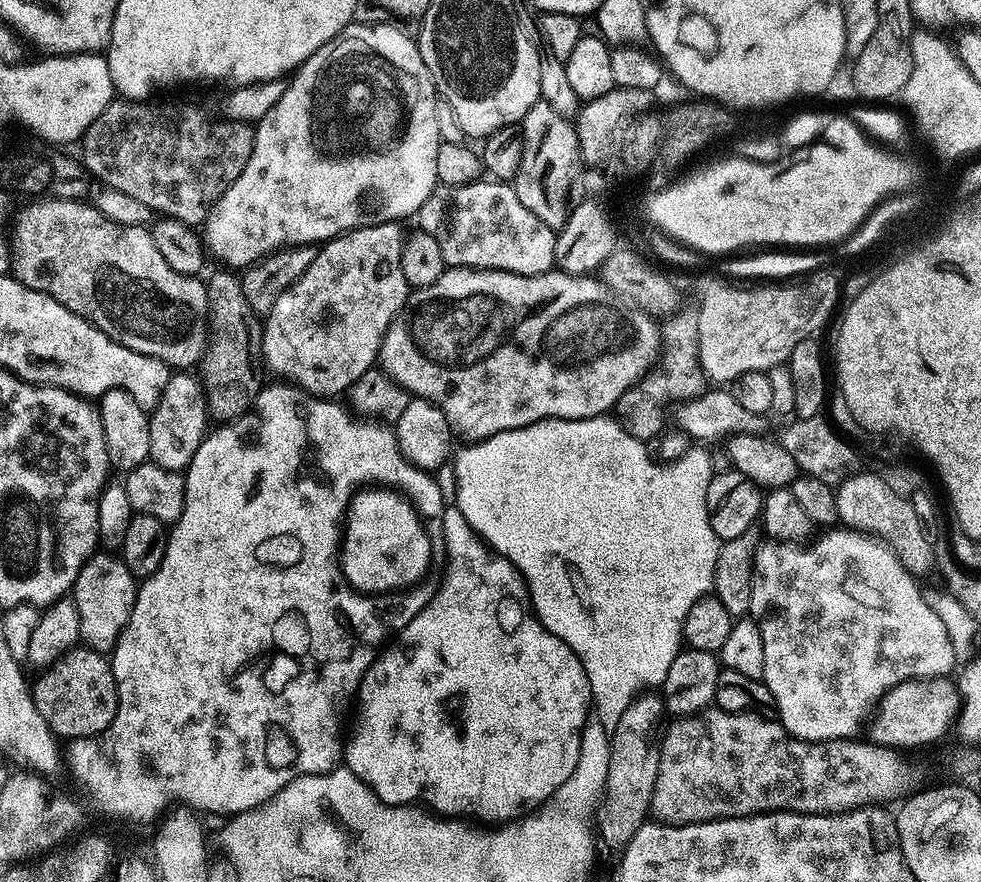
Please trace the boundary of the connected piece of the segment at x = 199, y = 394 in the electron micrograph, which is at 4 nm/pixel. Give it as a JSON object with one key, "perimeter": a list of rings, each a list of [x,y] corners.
{"perimeter":[[[180,370],[169,375],[166,390],[148,418],[150,422],[148,454],[151,463],[175,472],[187,469],[198,446],[204,441],[206,429],[209,427],[208,393],[203,383],[197,377],[195,380],[192,374],[191,371]]]}

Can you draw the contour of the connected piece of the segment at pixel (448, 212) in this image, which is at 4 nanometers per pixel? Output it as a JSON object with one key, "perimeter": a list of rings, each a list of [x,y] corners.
{"perimeter":[[[481,178],[475,184],[438,186],[420,207],[419,220],[419,231],[438,242],[448,268],[495,270],[522,276],[553,271],[556,232],[518,202],[511,183]]]}

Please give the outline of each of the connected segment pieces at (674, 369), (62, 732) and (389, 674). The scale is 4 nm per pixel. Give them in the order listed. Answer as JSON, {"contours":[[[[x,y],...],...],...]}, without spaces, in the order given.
{"contours":[[[[676,316],[662,328],[662,363],[650,375],[640,380],[635,387],[618,398],[614,409],[615,419],[634,438],[646,440],[665,431],[664,407],[668,403],[691,400],[706,391],[706,377],[700,366],[700,351],[696,337],[696,322],[691,317]]],[[[77,646],[59,656],[53,664],[30,684],[32,701],[38,706],[50,730],[65,741],[80,740],[84,736],[99,737],[114,722],[118,710],[118,690],[112,673],[112,661],[105,653],[87,646]]],[[[448,506],[444,509],[444,517],[438,525],[444,531],[444,548],[448,551],[448,569],[443,573],[446,587],[440,596],[436,596],[436,604],[428,607],[428,612],[420,615],[420,620],[412,624],[412,628],[404,632],[404,644],[383,650],[376,661],[368,667],[360,683],[358,704],[360,700],[360,721],[352,728],[352,737],[347,737],[346,747],[342,752],[343,763],[366,786],[374,790],[374,794],[389,806],[412,806],[420,799],[433,813],[444,818],[468,818],[485,820],[488,826],[504,826],[509,822],[519,821],[529,815],[530,810],[541,807],[558,788],[574,774],[580,757],[580,733],[590,715],[592,695],[586,678],[586,670],[582,670],[582,662],[554,634],[541,626],[536,613],[528,599],[528,586],[525,584],[515,566],[491,551],[487,544],[477,536],[476,532],[462,518],[459,508]]]]}

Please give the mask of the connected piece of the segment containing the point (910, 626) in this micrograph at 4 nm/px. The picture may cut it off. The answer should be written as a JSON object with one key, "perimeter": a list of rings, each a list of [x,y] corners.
{"perimeter":[[[843,526],[833,527],[825,536],[820,536],[809,548],[800,548],[799,543],[787,540],[765,539],[757,543],[756,553],[752,558],[752,601],[750,616],[756,621],[758,630],[762,630],[762,646],[766,653],[764,667],[764,685],[774,694],[778,723],[784,727],[789,736],[795,740],[809,740],[811,744],[821,744],[823,740],[847,740],[861,731],[862,725],[869,719],[870,713],[877,703],[894,686],[903,680],[919,680],[929,676],[948,676],[951,668],[957,667],[952,638],[938,614],[925,600],[925,593],[916,585],[917,577],[907,572],[902,562],[887,544],[855,530]]]}

